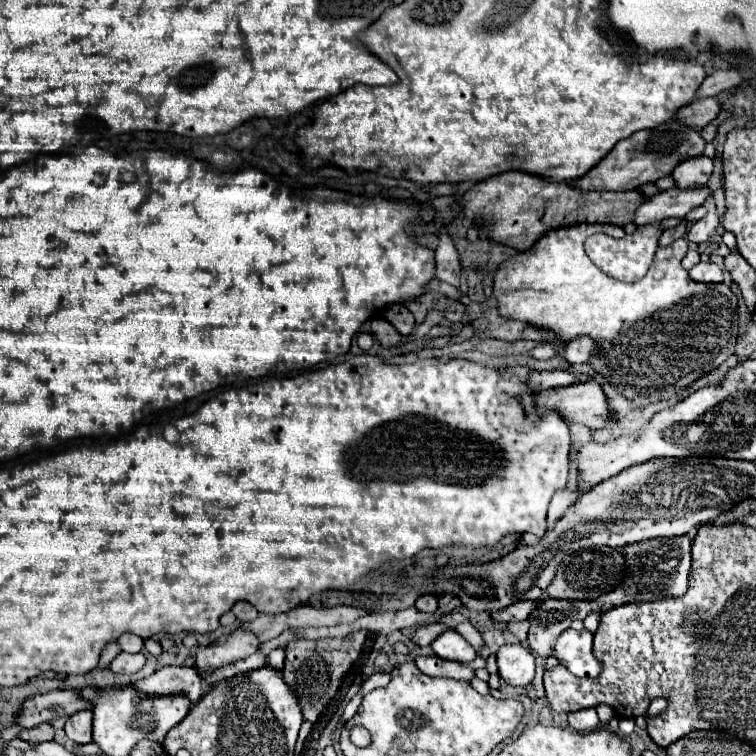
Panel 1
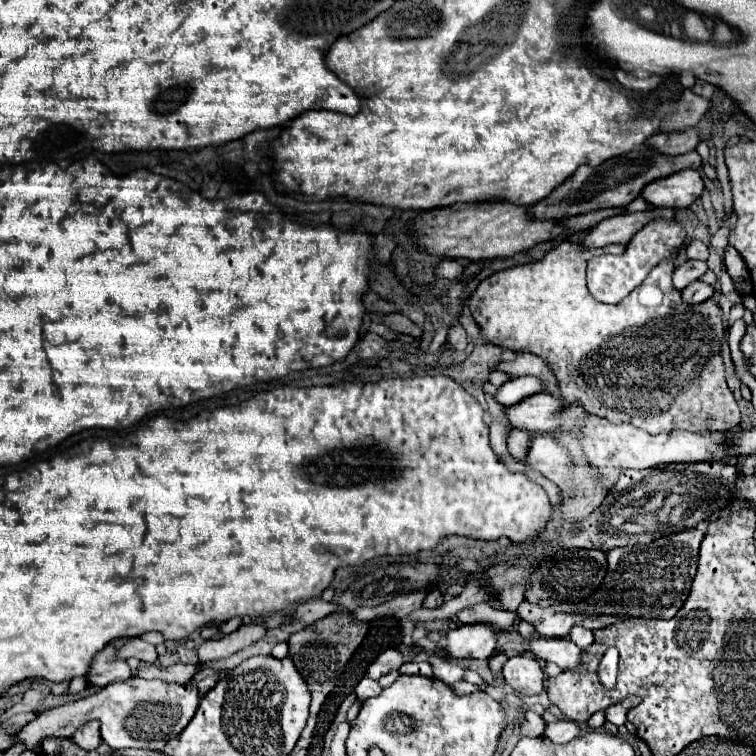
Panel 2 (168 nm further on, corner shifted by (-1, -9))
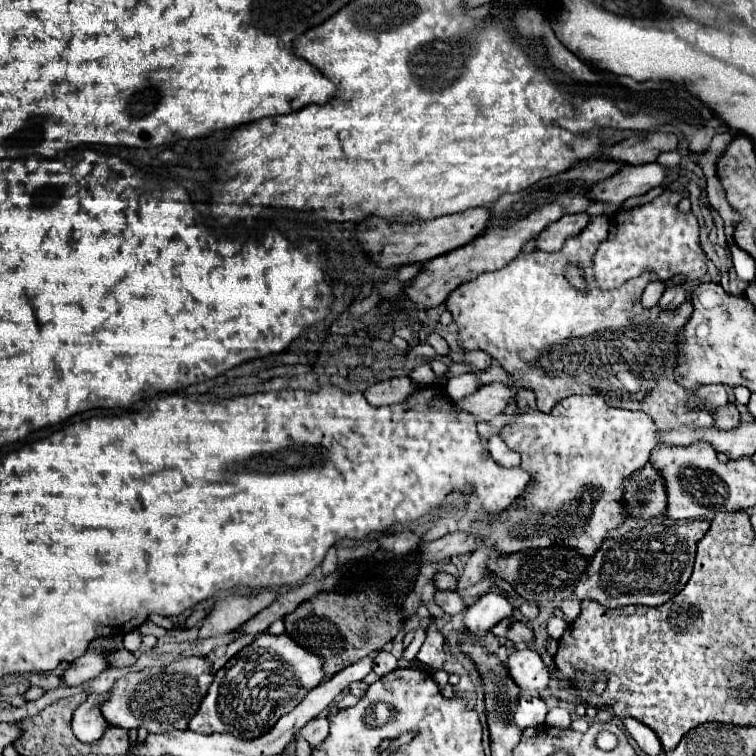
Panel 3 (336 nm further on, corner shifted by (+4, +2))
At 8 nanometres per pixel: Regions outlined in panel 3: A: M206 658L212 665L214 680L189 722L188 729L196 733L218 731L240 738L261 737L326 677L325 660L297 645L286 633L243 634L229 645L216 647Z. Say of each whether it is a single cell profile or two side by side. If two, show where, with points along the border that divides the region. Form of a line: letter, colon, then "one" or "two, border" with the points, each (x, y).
A: two, border (255, 636), (235, 653), (214, 672)

